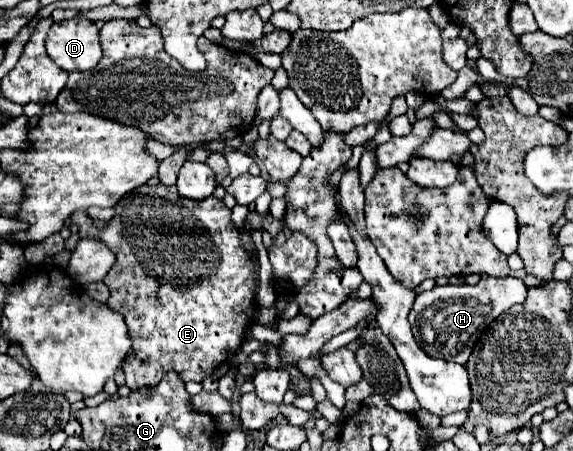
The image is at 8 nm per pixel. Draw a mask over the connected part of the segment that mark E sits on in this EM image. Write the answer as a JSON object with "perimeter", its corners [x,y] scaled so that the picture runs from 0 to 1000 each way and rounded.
{"perimeter":[[[274,408],[274,412],[246,412],[236,417],[236,426],[222,426],[222,435],[215,435],[215,443],[208,443],[208,452],[201,452],[201,479],[187,492],[183,506],[169,506],[162,483],[152,475],[152,466],[134,466],[124,488],[138,501],[138,523],[141,528],[159,528],[159,532],[176,532],[180,541],[187,541],[187,550],[194,550],[194,559],[201,559],[201,594],[194,594],[194,603],[183,612],[183,630],[194,647],[194,661],[187,665],[187,678],[208,696],[215,696],[225,745],[229,745],[229,780],[222,785],[222,798],[215,807],[218,820],[218,838],[222,838],[222,856],[229,865],[246,860],[246,856],[271,856],[291,825],[309,825],[316,843],[323,847],[351,847],[358,843],[375,812],[382,812],[386,803],[400,798],[421,767],[421,758],[428,754],[428,732],[445,714],[445,687],[449,687],[449,639],[445,639],[445,603],[449,590],[438,581],[435,563],[421,550],[417,523],[414,523],[414,506],[403,497],[403,466],[389,452],[389,443],[375,439],[372,430],[361,435],[361,443],[326,443],[319,435],[312,435],[305,412],[288,412],[288,408]]]}

